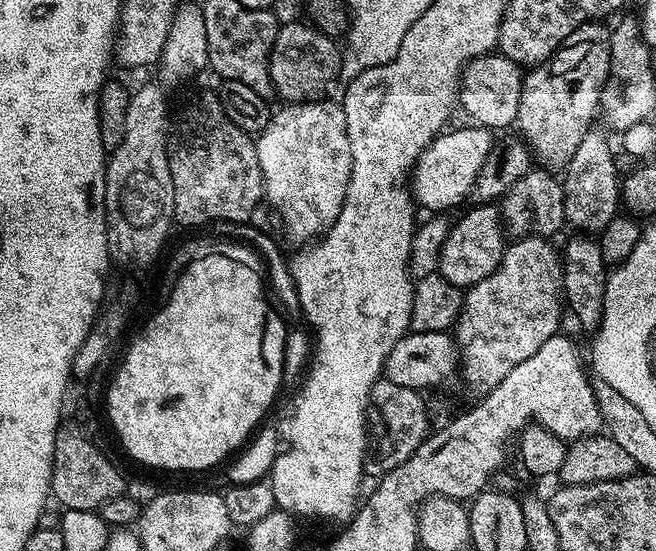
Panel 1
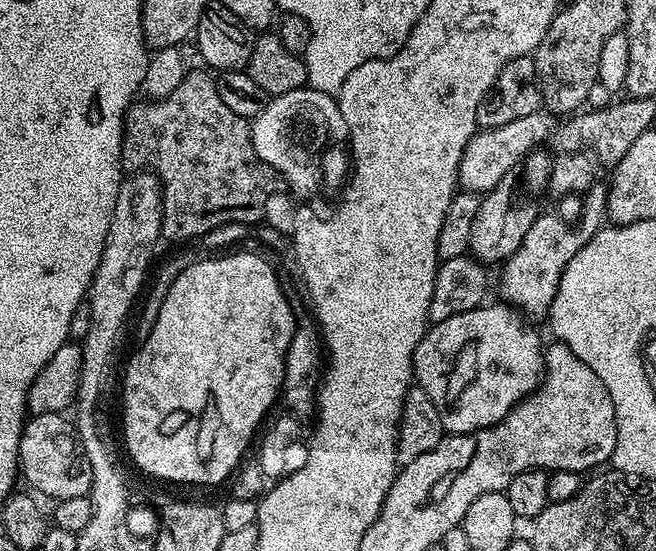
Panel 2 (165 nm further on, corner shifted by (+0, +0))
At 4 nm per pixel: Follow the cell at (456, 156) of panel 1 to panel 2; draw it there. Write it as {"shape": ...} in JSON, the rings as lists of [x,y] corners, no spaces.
{"shape":[[[541,106],[534,114],[526,114],[526,118],[518,118],[515,122],[506,122],[501,128],[485,128],[477,131],[470,138],[466,150],[462,154],[462,162],[458,170],[458,184],[463,191],[487,194],[502,182],[504,175],[512,168],[524,163],[524,159],[537,146],[547,145],[550,134],[556,128],[557,117]]]}

